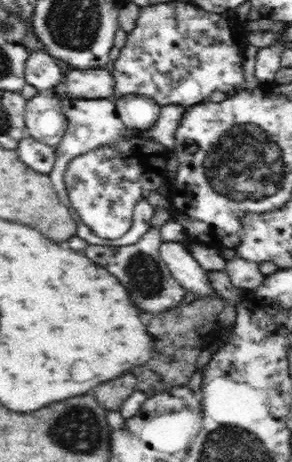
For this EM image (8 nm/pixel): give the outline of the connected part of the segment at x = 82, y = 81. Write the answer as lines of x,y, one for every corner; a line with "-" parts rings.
66,68
60,82
46,92
60,100
111,98
114,77
107,69
78,70

